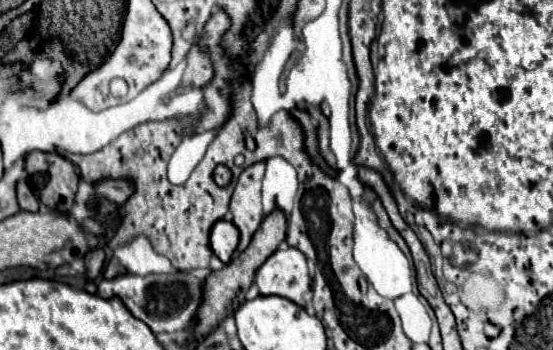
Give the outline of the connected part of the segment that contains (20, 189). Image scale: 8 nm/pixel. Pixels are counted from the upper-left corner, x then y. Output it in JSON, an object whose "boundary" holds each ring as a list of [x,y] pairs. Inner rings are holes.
{"boundary":[[[20,180],[20,182],[18,182],[16,192],[18,192],[18,204],[20,204],[22,210],[26,210],[26,212],[36,212],[36,210],[38,210],[40,204],[38,204],[36,196],[32,194],[32,190],[28,188],[26,180]]]}

